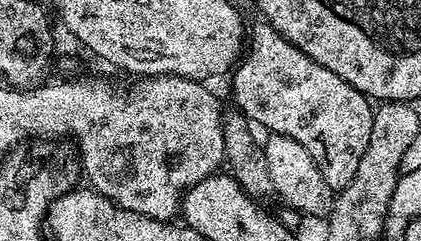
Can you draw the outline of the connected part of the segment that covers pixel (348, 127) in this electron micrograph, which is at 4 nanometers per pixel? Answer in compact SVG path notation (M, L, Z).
M260 21L253 31L251 28L246 54L239 60L231 75L232 95L236 98L235 106L247 119L253 124L261 123L262 126L269 127L268 131L273 135L284 135L298 141L299 145L313 157L322 177L325 178L326 185L333 192L344 191L346 185L354 181L354 173L358 173L358 161L362 161L362 153L366 153L366 145L370 145L374 107L367 95L354 89L354 85L342 81L338 73L330 73L330 69L311 59L289 39L282 38L279 31L267 21Z

